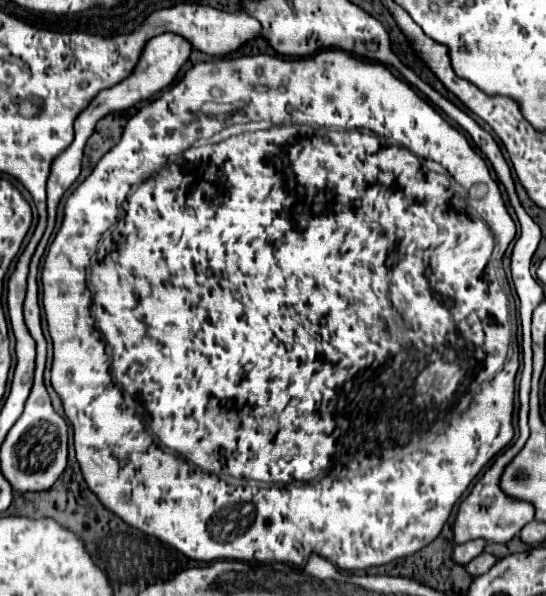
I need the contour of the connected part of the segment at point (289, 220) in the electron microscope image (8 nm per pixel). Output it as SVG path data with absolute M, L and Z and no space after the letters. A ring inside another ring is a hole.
M320 50L306 58L280 58L280 56L236 56L236 58L218 58L210 62L198 62L186 70L184 78L162 92L156 100L142 106L126 124L120 142L106 152L92 174L70 194L64 206L64 220L48 248L48 256L42 268L42 308L46 314L46 324L50 330L50 338L54 344L54 362L52 362L52 386L56 394L62 398L64 414L72 422L74 428L74 448L76 460L80 464L82 476L88 488L98 496L98 500L120 516L130 526L160 538L164 544L174 546L184 556L200 562L212 560L244 560L244 562L288 562L296 566L304 566L308 556L316 552L324 560L332 562L342 570L366 570L370 566L382 566L396 558L410 556L416 550L428 546L446 524L452 506L476 478L476 474L486 466L514 436L512 428L512 410L514 410L514 376L518 372L521 361L521 349L517 340L517 306L511 292L511 285L506 278L502 259L509 244L516 236L514 220L510 218L502 194L498 190L496 180L490 176L486 162L472 150L466 136L460 134L454 126L450 126L440 112L430 106L416 90L412 90L406 82L398 80L384 64L378 62L362 62L344 50ZM220 88L224 96L218 102L212 102L216 108L210 110L207 118L199 114L200 106L212 100L210 90ZM248 100L244 110L254 111L253 119L248 114L232 114L228 106L220 106L220 102L238 102ZM292 114L294 126L282 126L277 120L284 120L284 115Z

